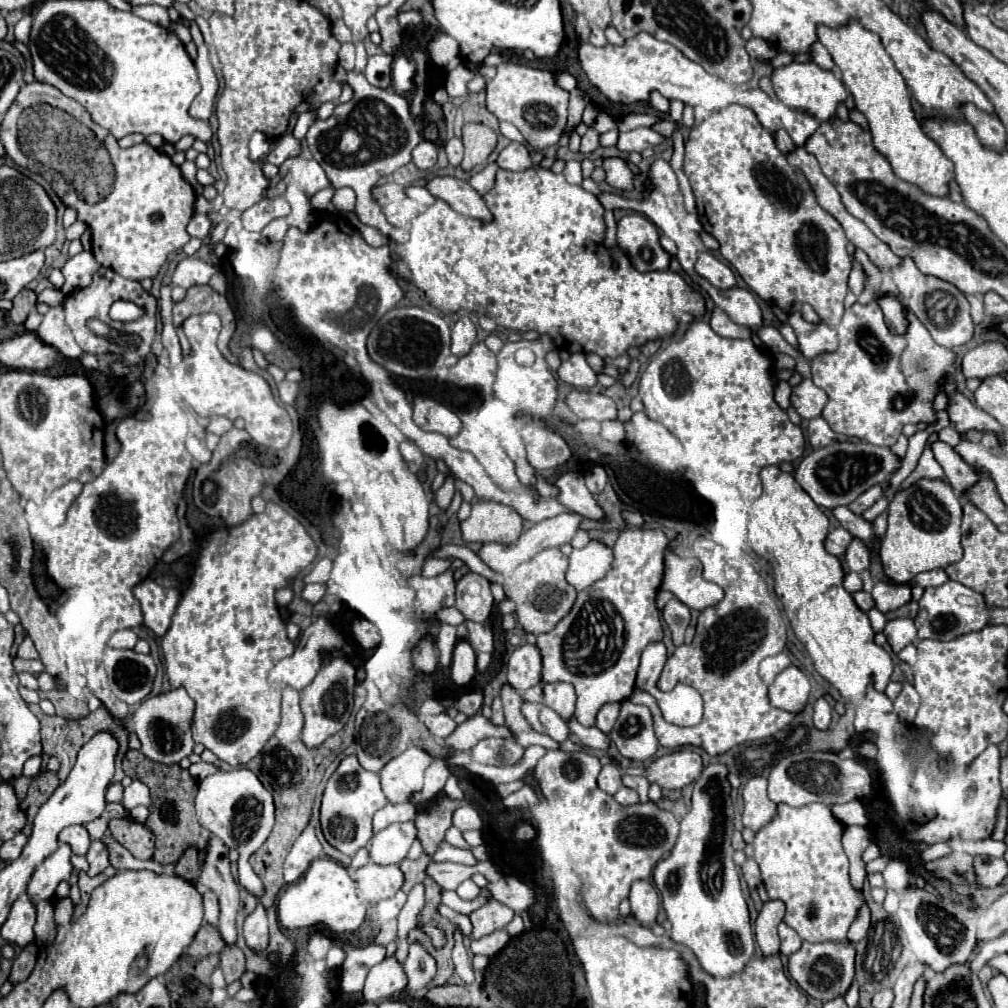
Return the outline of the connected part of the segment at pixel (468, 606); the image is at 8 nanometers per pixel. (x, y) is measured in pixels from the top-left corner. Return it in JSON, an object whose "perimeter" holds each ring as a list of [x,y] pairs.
{"perimeter":[[[467,573],[457,581],[455,607],[465,615],[467,621],[483,623],[493,607],[493,595],[489,581],[477,573]]]}

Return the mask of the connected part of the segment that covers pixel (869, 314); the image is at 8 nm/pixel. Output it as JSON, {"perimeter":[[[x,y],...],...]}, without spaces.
{"perimeter":[[[873,299],[867,305],[849,307],[837,325],[839,347],[831,355],[811,361],[813,383],[829,395],[823,419],[835,433],[857,437],[871,445],[891,447],[897,443],[907,423],[935,423],[933,399],[937,393],[949,397],[947,415],[957,433],[967,431],[1001,433],[997,419],[971,403],[955,387],[955,351],[933,341],[927,327],[909,311],[909,327],[903,335],[893,335],[885,325],[883,311]]]}

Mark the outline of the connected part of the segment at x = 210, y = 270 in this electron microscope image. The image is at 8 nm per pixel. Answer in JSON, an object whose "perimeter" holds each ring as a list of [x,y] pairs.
{"perimeter":[[[185,257],[175,273],[171,283],[179,285],[179,287],[195,287],[195,285],[205,285],[209,283],[209,279],[219,271],[219,263],[211,263],[211,261],[201,261],[197,257]]]}

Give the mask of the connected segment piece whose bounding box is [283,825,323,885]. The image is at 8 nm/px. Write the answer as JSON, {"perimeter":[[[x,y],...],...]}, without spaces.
{"perimeter":[[[309,825],[293,843],[285,865],[283,865],[283,873],[285,873],[285,883],[293,885],[297,883],[303,873],[307,871],[307,867],[311,865],[311,861],[323,857],[323,845],[319,843],[317,835],[315,835],[315,827]]]}

